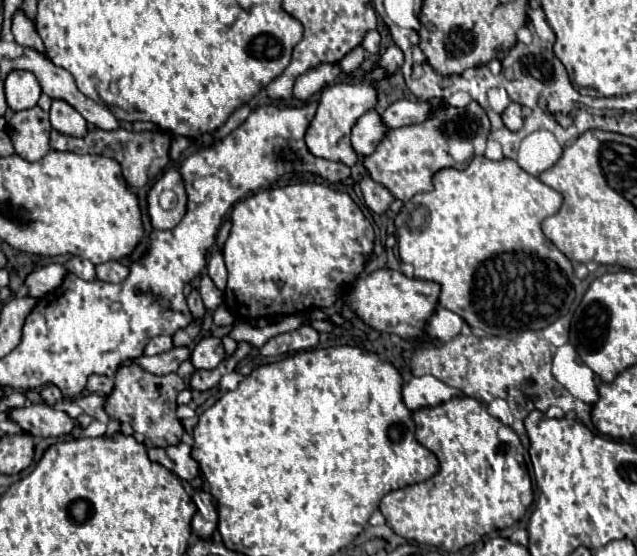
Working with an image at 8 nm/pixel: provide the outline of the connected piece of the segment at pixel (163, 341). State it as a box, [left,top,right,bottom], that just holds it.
[145,335,173,355]

